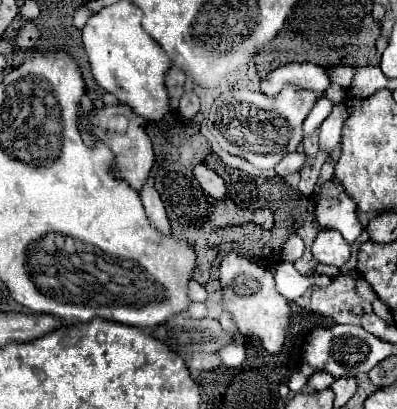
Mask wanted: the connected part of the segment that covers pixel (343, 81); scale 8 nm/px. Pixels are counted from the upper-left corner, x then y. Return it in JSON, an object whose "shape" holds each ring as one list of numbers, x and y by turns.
{"shape":[[337,66,337,68,331,68,329,70,331,82,339,84,341,88,347,88,351,84,353,76,355,76,355,68,351,68,351,66]]}

